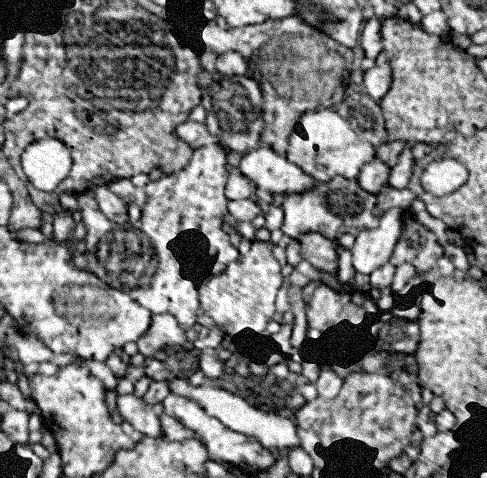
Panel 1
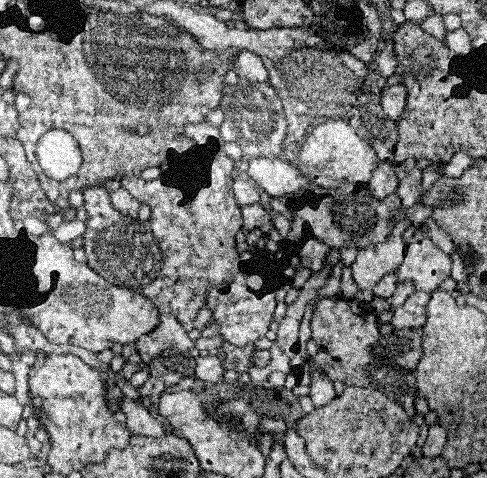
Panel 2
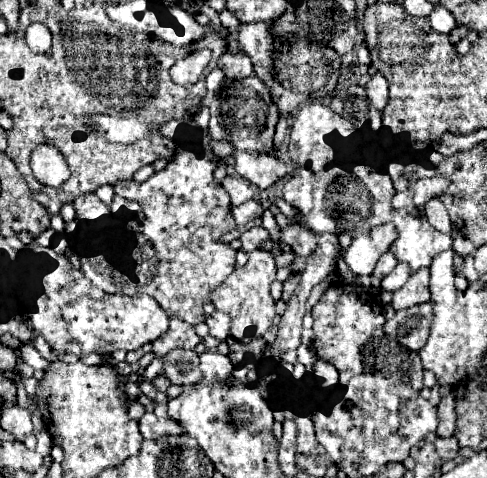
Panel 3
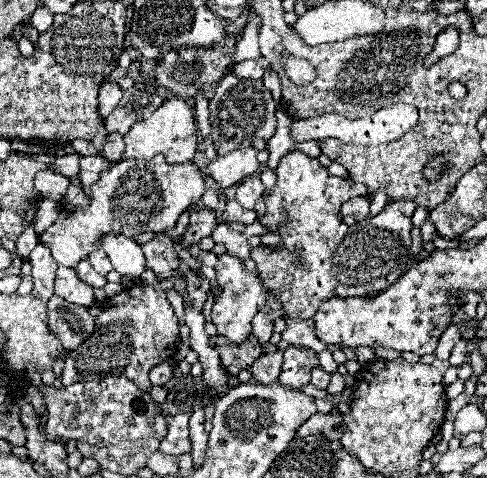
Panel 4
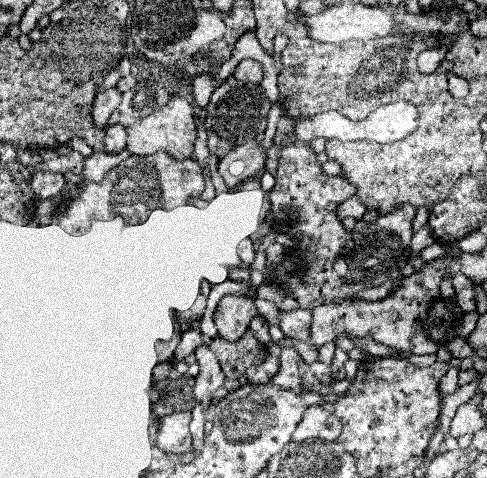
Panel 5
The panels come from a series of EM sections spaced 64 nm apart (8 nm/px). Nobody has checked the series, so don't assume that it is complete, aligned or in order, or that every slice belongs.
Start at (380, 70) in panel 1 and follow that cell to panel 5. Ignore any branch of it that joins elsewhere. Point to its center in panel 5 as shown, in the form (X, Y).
(105, 102)

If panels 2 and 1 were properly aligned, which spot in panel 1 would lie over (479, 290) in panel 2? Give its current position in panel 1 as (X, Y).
(477, 267)

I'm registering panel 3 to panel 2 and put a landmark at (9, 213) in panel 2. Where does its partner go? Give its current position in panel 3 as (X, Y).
(3, 226)

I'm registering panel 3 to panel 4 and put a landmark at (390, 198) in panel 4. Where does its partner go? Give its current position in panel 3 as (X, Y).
(96, 198)

